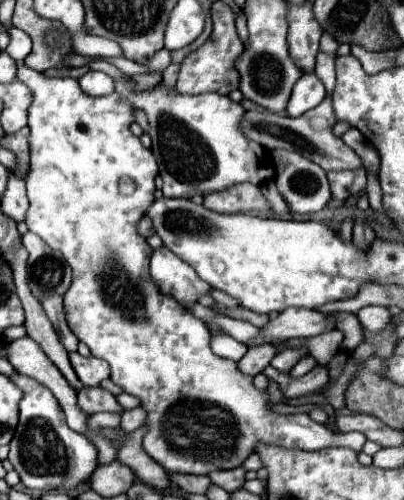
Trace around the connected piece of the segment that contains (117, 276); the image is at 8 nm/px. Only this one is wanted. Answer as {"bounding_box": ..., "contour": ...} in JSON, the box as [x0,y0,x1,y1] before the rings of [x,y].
{"bounding_box":[17,67,367,475],"contour":[[[19,67],[17,71],[17,79],[21,83],[25,83],[31,93],[33,93],[33,103],[29,107],[29,129],[31,129],[31,137],[29,137],[29,145],[31,145],[31,171],[25,177],[27,181],[27,197],[29,197],[29,209],[27,209],[27,227],[29,231],[33,231],[35,235],[39,235],[47,245],[51,245],[53,249],[61,251],[63,257],[67,259],[67,263],[73,269],[73,283],[71,289],[65,293],[65,309],[67,309],[67,321],[71,331],[77,335],[79,341],[83,341],[91,353],[99,359],[105,359],[111,365],[111,381],[117,383],[119,387],[123,387],[125,393],[135,395],[141,399],[143,407],[147,409],[147,425],[149,425],[149,433],[143,439],[143,447],[145,451],[167,471],[167,473],[193,473],[193,475],[207,475],[213,469],[235,469],[239,467],[255,449],[255,445],[261,441],[267,445],[281,445],[281,447],[295,447],[295,449],[303,449],[303,451],[319,451],[325,447],[349,447],[353,451],[361,451],[367,437],[363,437],[361,433],[333,433],[329,431],[325,425],[315,423],[307,413],[295,413],[295,415],[277,415],[273,411],[269,411],[269,399],[265,391],[259,391],[253,387],[253,379],[243,375],[235,361],[229,359],[221,359],[211,351],[211,337],[209,337],[209,329],[203,321],[199,321],[195,315],[185,313],[183,309],[179,309],[177,301],[173,301],[167,295],[161,295],[161,291],[157,291],[151,275],[149,275],[149,259],[153,249],[147,245],[145,237],[137,235],[135,225],[137,221],[145,215],[147,207],[153,203],[153,191],[155,191],[155,183],[153,179],[157,177],[157,161],[153,157],[153,153],[149,149],[145,149],[139,141],[139,137],[135,137],[129,131],[129,125],[133,123],[133,107],[127,105],[125,101],[119,99],[117,93],[105,95],[105,97],[89,97],[87,93],[81,91],[79,81],[77,79],[51,79],[45,77],[39,71],[33,71],[29,67]]]}

